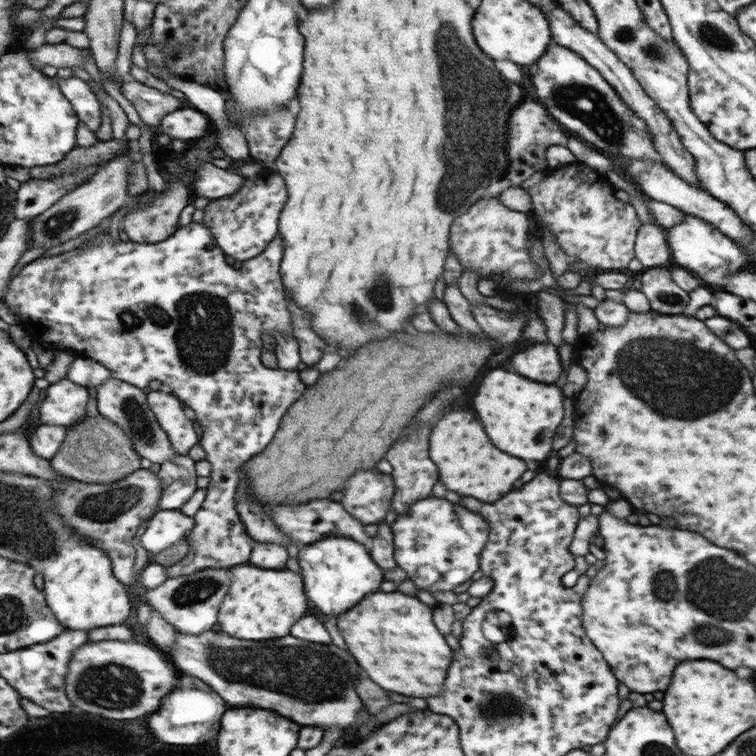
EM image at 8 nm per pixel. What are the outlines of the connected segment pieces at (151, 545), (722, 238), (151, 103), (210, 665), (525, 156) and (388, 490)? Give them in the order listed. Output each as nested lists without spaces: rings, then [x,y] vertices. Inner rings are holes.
[[[161,509],[149,520],[139,543],[154,556],[190,536],[195,525],[195,517],[186,516],[178,510]]]
[[[683,213],[683,220],[669,226],[666,243],[675,262],[686,270],[695,272],[701,280],[721,286],[731,274],[747,268],[747,255],[743,248],[724,233],[697,216]]]
[[[129,78],[129,82],[125,82],[121,87],[121,92],[135,106],[144,124],[159,126],[165,116],[186,107],[185,101],[150,87],[144,84],[143,80]]]
[[[207,631],[203,634],[183,634],[177,632],[177,644],[165,646],[169,650],[171,660],[183,674],[201,678],[215,692],[219,692],[229,704],[245,706],[245,708],[265,708],[275,710],[281,716],[295,720],[301,726],[321,726],[323,730],[329,726],[347,729],[356,728],[357,716],[361,712],[361,700],[355,692],[355,682],[361,678],[361,668],[353,660],[347,650],[341,650],[333,644],[315,644],[309,640],[287,636],[279,640],[255,642],[255,640],[239,640],[221,631]]]
[[[525,102],[519,108],[515,108],[515,116],[509,120],[509,148],[507,152],[507,176],[512,187],[519,186],[526,178],[535,171],[542,171],[545,166],[545,150],[555,144],[563,145],[565,142],[565,130],[547,114],[546,108],[539,102]]]
[[[380,471],[359,472],[359,476],[347,484],[347,492],[343,492],[343,508],[364,525],[384,520],[395,492],[393,479],[391,475]]]

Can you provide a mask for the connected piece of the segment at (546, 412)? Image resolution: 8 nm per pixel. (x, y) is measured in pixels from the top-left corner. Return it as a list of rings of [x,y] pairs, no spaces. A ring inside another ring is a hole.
[[[493,370],[481,380],[473,396],[473,410],[483,420],[487,436],[503,452],[511,452],[511,456],[519,456],[521,460],[543,460],[551,452],[551,440],[563,418],[563,396],[557,386],[531,382],[513,372]]]

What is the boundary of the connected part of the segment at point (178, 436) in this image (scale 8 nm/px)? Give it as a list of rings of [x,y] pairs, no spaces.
[[[167,389],[151,391],[148,403],[161,423],[161,427],[171,437],[171,446],[176,454],[188,455],[189,451],[200,443],[195,420],[189,416],[189,410],[182,400]]]

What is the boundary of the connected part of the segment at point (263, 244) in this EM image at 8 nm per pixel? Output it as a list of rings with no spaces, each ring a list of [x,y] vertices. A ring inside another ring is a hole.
[[[268,174],[266,177],[259,176],[255,180],[243,177],[242,188],[231,195],[218,199],[212,199],[207,208],[207,224],[214,233],[219,246],[233,259],[246,262],[259,256],[265,248],[272,244],[280,234],[280,219],[285,204],[289,202],[289,190],[281,174]]]

